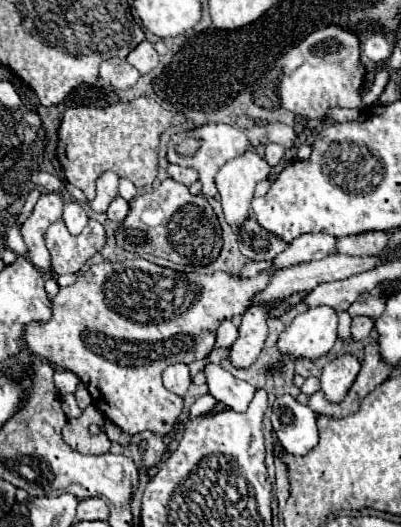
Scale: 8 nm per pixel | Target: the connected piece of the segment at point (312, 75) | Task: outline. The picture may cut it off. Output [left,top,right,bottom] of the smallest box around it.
[280,25,366,119]

